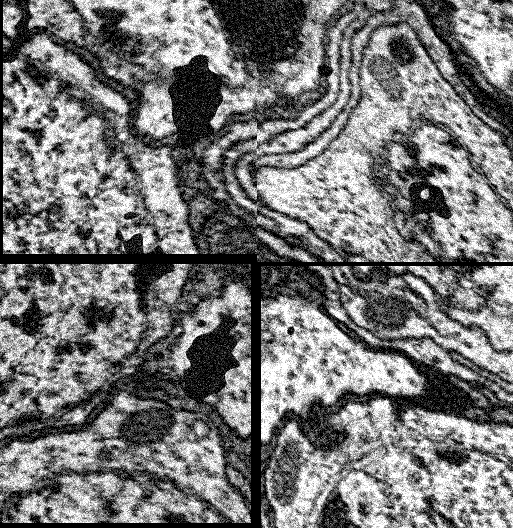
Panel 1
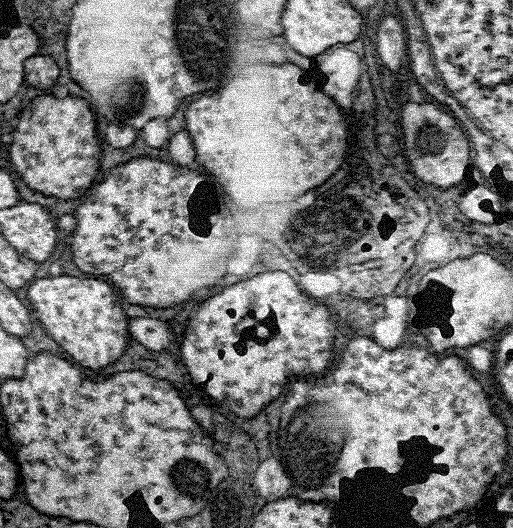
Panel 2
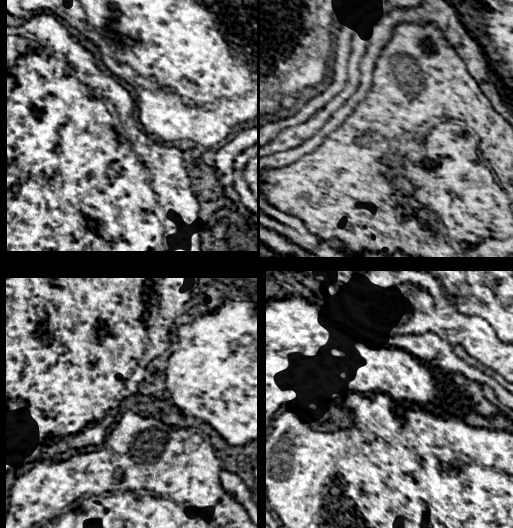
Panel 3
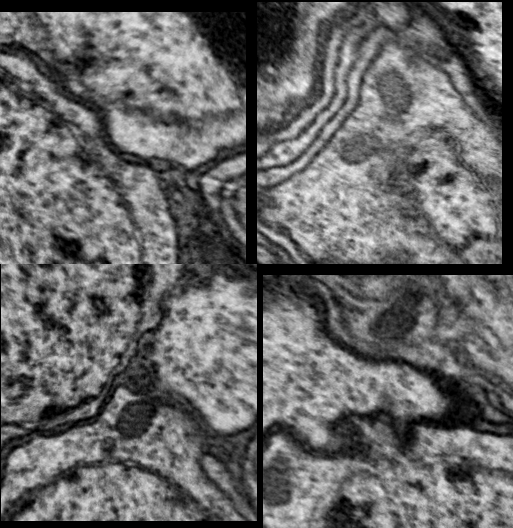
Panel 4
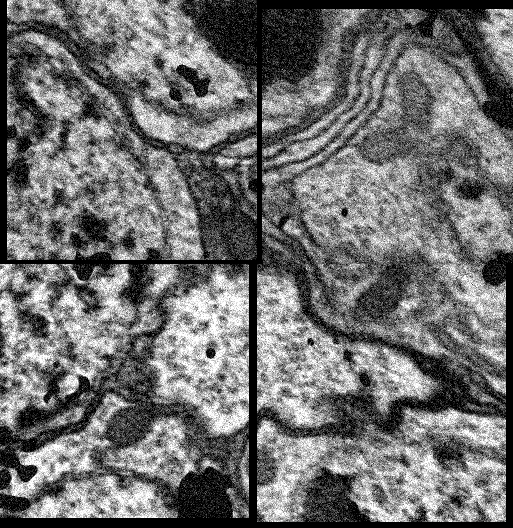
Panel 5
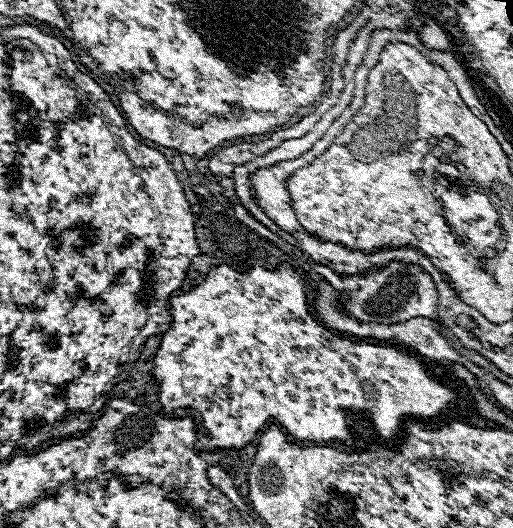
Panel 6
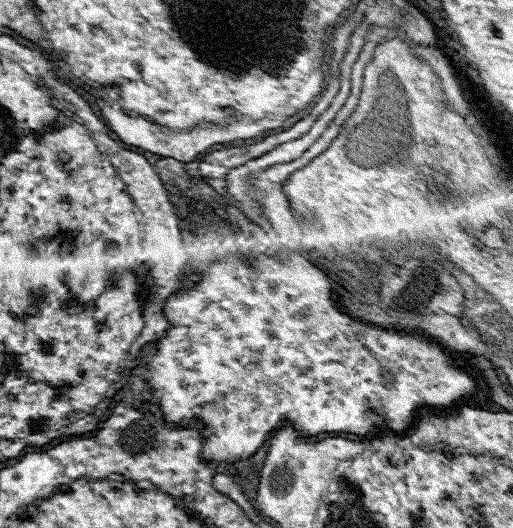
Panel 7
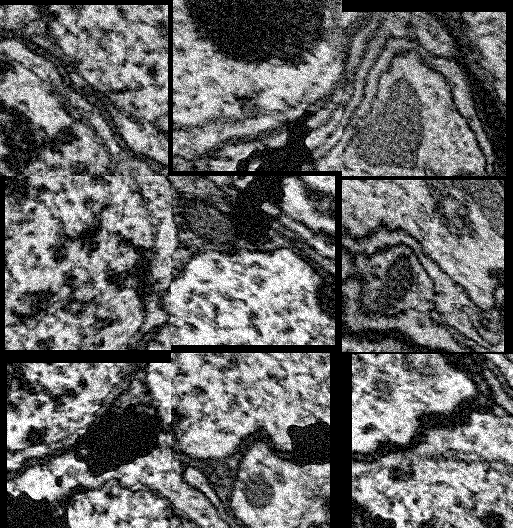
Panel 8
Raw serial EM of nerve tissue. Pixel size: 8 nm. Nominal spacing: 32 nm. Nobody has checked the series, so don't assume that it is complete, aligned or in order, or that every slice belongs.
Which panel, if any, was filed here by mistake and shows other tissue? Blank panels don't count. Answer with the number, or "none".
2

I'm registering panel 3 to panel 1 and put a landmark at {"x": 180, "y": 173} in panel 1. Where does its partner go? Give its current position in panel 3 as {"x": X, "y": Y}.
{"x": 193, "y": 174}

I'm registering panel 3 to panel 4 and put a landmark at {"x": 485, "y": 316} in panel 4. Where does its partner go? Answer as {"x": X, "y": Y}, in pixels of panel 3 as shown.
{"x": 485, "y": 308}

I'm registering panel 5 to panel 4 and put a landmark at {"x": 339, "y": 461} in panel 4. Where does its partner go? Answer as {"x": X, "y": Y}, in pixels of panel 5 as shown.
{"x": 321, "y": 436}

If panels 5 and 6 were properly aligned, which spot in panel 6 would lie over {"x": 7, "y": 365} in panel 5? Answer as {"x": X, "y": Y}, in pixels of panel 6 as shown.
{"x": 19, "y": 377}

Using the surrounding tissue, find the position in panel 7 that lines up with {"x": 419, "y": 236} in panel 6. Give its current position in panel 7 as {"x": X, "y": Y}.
{"x": 435, "y": 240}

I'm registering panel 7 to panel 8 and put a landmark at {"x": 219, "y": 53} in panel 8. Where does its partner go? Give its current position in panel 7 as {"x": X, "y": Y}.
{"x": 199, "y": 62}

